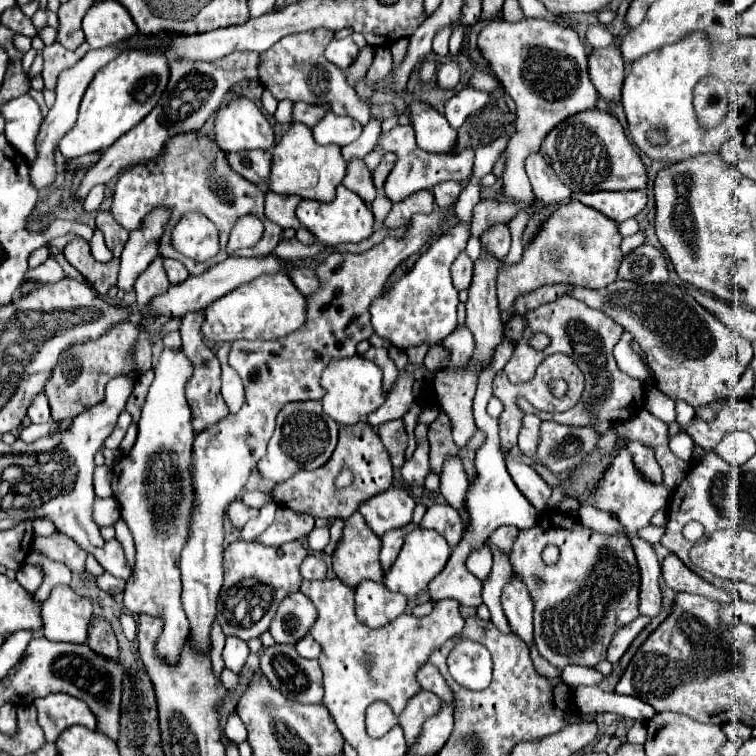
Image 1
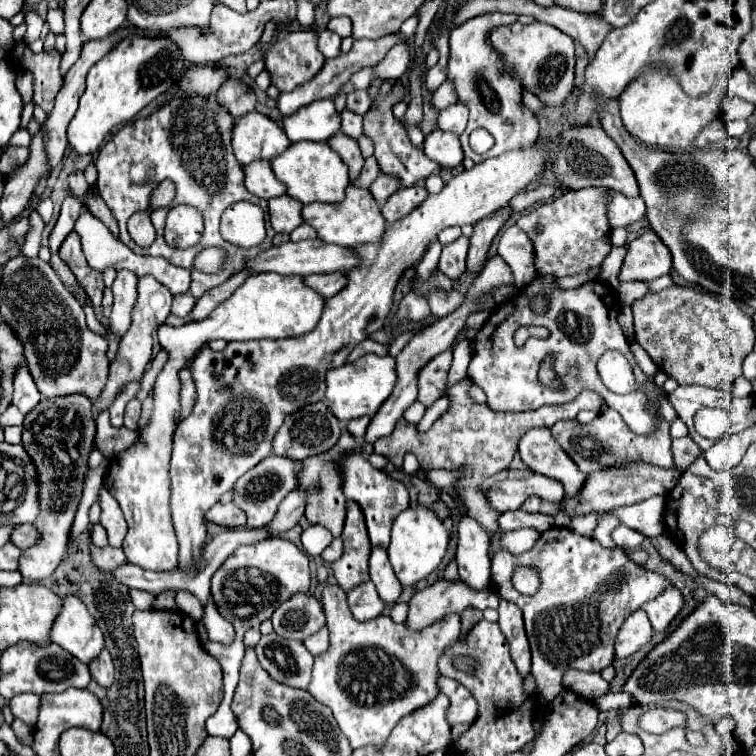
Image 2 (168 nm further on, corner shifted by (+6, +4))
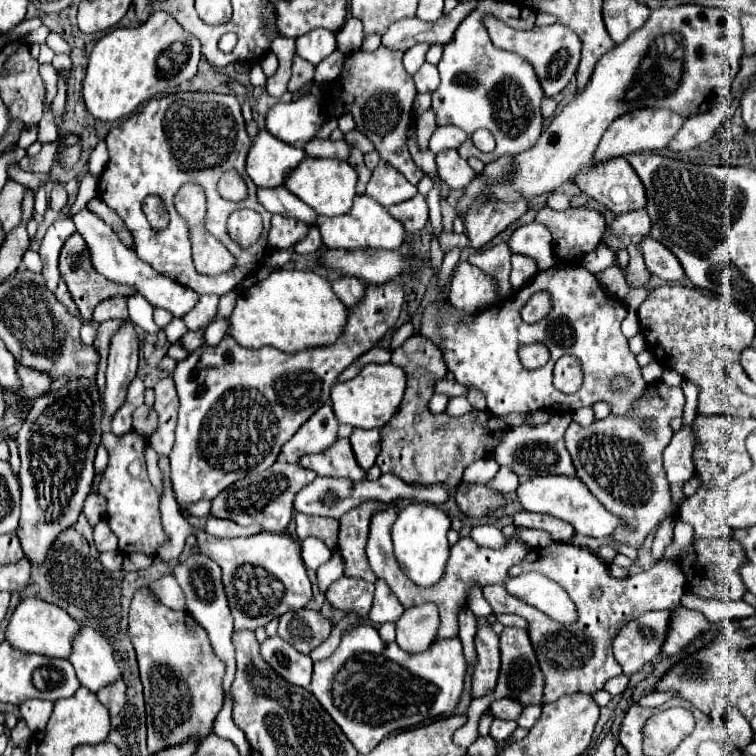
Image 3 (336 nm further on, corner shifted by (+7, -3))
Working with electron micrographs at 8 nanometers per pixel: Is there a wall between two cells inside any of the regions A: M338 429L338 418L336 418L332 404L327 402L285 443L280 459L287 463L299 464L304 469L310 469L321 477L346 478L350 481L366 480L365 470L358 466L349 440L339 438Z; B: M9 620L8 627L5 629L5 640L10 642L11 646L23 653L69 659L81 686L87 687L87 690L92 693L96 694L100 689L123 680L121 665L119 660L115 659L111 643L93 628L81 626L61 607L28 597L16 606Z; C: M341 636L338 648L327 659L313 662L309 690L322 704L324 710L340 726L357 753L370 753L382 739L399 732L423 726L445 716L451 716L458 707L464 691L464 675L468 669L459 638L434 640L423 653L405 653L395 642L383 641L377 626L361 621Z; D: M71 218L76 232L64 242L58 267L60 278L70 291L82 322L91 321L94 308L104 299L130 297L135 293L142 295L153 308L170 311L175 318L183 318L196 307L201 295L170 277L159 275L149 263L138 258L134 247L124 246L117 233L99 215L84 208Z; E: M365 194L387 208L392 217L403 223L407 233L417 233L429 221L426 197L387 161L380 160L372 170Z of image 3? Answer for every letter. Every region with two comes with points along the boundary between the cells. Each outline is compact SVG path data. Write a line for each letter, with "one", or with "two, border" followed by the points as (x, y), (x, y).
A: two, border (338, 437), (320, 452), (305, 454), (298, 463)
B: two, border (81, 626), (73, 638), (69, 658)
C: one
D: two, border (76, 232), (84, 239), (94, 268), (103, 276), (132, 286), (136, 292)
E: two, border (419, 192), (403, 200), (387, 208)

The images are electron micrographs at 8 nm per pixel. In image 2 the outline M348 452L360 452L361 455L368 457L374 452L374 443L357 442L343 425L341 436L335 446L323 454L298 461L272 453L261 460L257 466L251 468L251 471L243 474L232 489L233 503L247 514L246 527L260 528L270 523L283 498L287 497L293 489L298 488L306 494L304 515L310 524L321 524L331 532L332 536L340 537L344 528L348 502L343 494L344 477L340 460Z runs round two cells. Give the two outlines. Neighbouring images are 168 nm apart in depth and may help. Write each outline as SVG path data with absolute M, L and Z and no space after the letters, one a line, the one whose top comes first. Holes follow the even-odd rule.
M343 425L341 436L335 446L323 454L302 460L302 467L296 478L297 488L306 494L305 518L310 524L321 524L334 537L340 537L342 534L347 513L348 499L345 499L343 494L344 477L340 460L348 452L360 452L361 455L368 457L374 452L374 443L357 442L352 433Z
M272 453L237 480L235 487L232 489L234 491L232 501L247 514L246 527L260 528L274 519L283 498L298 487L296 478L298 472L300 472L300 467L302 467L302 461L290 460L287 457L277 456Z

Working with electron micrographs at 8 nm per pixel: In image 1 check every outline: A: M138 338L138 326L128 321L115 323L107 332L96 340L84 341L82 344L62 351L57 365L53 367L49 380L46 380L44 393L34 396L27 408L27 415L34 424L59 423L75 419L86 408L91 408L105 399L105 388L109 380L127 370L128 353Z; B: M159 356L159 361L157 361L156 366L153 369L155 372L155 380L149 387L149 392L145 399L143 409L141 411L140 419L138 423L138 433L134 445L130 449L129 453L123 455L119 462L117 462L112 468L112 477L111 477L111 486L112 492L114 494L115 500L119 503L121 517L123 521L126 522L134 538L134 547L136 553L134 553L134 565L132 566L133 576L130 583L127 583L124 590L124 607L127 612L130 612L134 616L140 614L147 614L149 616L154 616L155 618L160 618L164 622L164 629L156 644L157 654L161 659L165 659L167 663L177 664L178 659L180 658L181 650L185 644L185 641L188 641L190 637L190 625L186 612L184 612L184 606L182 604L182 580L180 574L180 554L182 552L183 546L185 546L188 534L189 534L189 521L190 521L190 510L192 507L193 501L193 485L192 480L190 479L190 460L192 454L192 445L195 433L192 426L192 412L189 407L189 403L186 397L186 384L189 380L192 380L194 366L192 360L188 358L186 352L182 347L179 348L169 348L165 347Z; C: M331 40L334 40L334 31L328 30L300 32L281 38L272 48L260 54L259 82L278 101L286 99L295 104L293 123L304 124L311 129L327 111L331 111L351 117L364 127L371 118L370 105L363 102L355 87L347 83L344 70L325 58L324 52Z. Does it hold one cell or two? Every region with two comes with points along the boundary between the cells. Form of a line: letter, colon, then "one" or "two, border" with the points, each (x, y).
A: two, border (44, 392), (49, 407), (52, 421)
B: one
C: two, border (294, 103), (297, 100), (308, 103), (324, 103), (329, 110)

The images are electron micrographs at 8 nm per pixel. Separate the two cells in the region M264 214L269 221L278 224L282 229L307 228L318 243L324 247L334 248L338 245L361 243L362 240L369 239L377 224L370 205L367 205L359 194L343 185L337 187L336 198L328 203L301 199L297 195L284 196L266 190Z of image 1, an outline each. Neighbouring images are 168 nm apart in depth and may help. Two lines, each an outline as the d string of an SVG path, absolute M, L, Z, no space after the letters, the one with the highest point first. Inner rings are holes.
M339 185L336 189L336 198L331 202L319 202L302 199L296 208L297 219L302 227L312 232L318 243L324 247L334 247L349 243L361 243L373 235L377 224L370 205L361 199L359 194L349 188Z
M266 190L264 214L269 221L278 224L282 229L298 230L302 224L297 219L296 208L301 200L300 196L297 195L284 196Z

